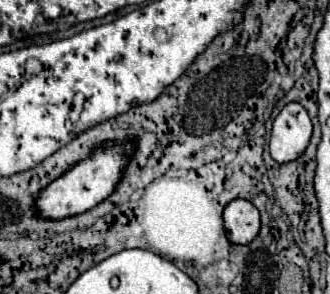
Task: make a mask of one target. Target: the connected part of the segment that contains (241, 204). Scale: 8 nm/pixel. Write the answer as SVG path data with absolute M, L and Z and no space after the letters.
M232 200L224 210L224 226L230 242L250 244L260 232L260 212L248 200Z

